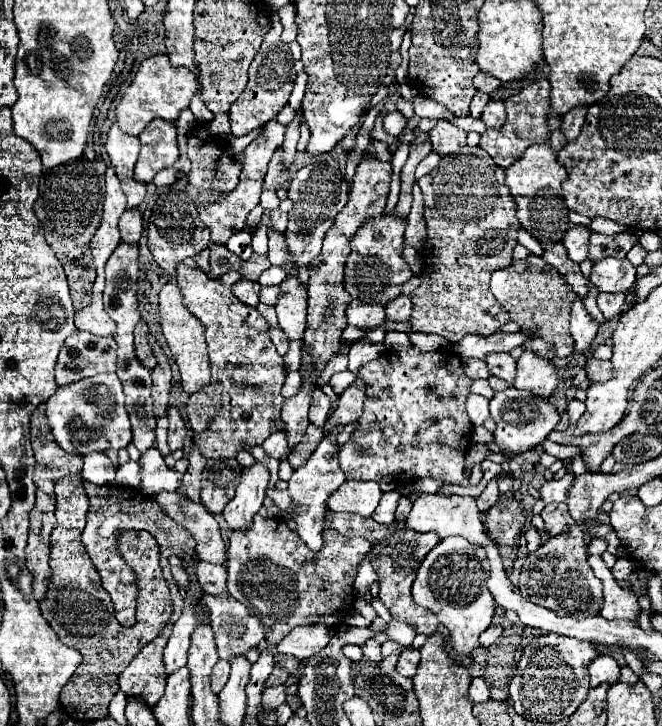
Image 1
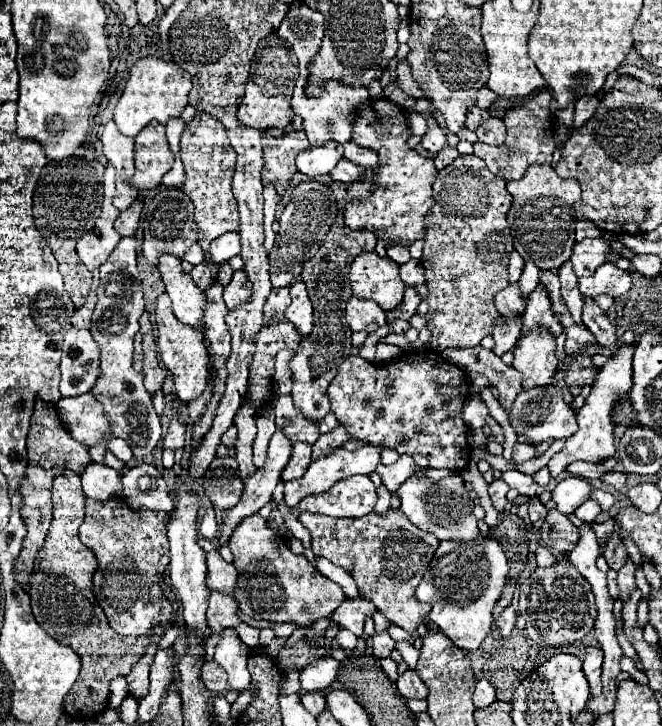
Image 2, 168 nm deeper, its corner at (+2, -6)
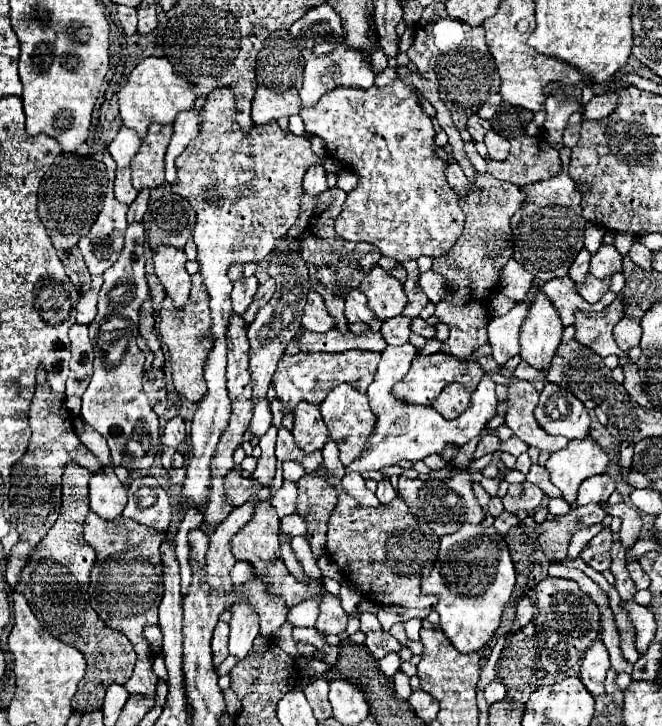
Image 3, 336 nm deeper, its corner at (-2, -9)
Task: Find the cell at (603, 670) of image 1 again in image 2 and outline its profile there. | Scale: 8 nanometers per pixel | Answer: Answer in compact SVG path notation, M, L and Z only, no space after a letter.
M588 647L586 649L582 669L584 669L584 675L586 675L588 683L590 683L592 697L598 697L602 693L602 683L600 683L600 675L602 675L602 651L598 647Z

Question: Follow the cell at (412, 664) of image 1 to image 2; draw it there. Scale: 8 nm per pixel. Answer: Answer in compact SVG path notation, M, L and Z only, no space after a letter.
M412 669L404 671L396 685L398 685L398 693L404 699L426 699L428 695L428 687L422 683L422 679Z

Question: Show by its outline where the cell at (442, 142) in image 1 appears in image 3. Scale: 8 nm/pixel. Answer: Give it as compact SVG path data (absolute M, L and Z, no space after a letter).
M458 162L448 164L448 168L446 168L446 180L456 190L456 194L462 194L462 196L466 194L468 186L470 186L470 182L468 182L468 178L466 178L466 174L464 174L464 170L462 170L462 166Z

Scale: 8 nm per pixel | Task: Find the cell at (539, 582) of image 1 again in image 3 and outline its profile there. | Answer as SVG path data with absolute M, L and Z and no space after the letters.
M544 578L536 584L534 592L536 616L532 618L532 624L536 632L530 638L532 648L502 650L502 656L496 662L496 678L506 686L510 698L526 698L542 684L566 678L600 632L600 610L574 580Z

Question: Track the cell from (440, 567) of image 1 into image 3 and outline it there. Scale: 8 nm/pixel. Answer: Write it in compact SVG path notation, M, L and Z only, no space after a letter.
M462 524L458 532L440 538L438 558L432 572L422 578L422 592L436 594L440 628L460 652L476 652L492 638L500 624L516 582L514 564L504 538L490 526Z

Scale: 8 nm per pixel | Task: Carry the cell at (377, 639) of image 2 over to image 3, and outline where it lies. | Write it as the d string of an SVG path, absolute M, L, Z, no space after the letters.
M392 652L392 654L386 654L378 664L380 664L380 670L382 670L386 676L392 676L392 674L400 668L402 660L400 660L400 654Z

